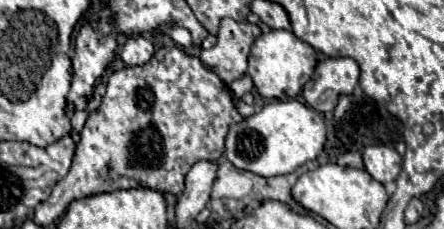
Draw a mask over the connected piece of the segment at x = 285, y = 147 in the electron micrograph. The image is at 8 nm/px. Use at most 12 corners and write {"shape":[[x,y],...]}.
{"shape":[[267,103],[229,127],[225,157],[261,177],[325,145],[323,113]]}

